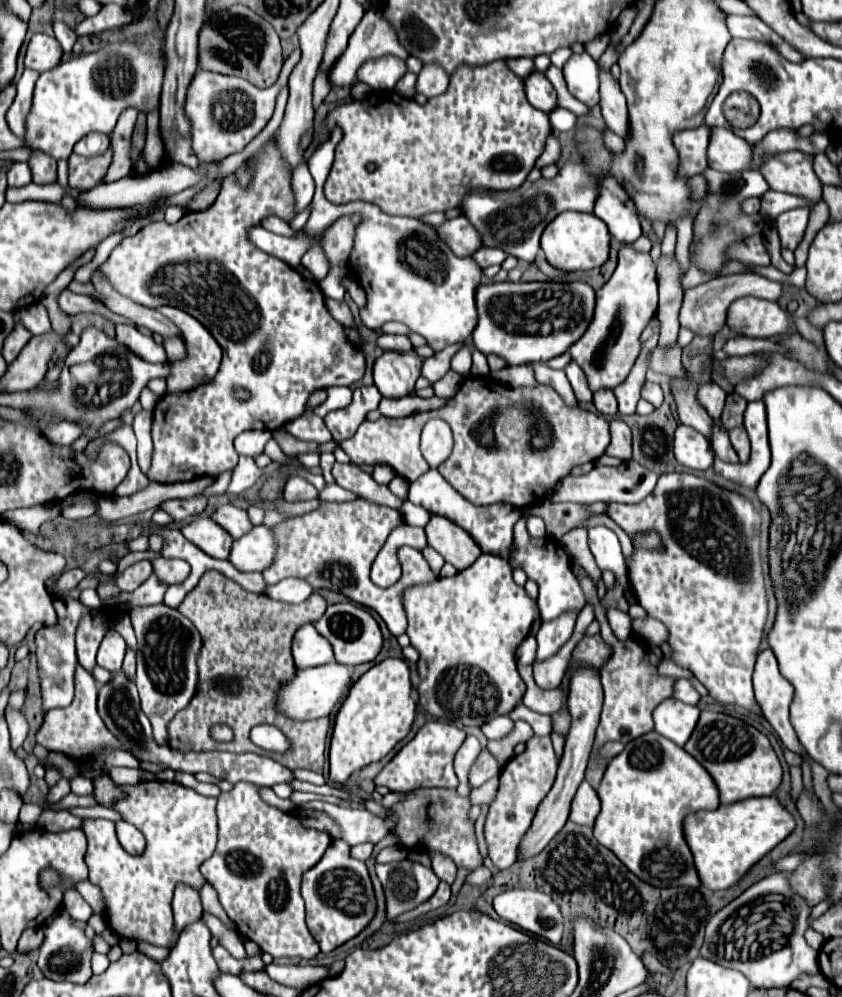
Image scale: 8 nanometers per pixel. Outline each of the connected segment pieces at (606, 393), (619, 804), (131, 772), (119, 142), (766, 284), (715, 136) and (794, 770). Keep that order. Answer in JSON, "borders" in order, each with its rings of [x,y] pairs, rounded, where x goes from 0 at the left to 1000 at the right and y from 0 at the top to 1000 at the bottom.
{"borders":[[[[720,389],[720,391],[708,391],[705,393],[705,399],[703,399],[703,405],[708,407],[708,411],[717,417],[732,417],[734,415],[734,405],[732,405],[732,399],[729,399],[729,393],[727,389]]],[[[777,732],[760,738],[724,762],[708,794],[715,812],[705,824],[705,841],[727,853],[748,875],[779,891],[791,891],[793,887],[831,889],[819,851],[810,837],[810,822],[819,814],[848,812],[855,808],[855,798],[843,776],[812,750]]],[[[137,769],[129,774],[133,782],[141,787],[158,787],[166,784],[165,772],[150,769]]],[[[152,108],[140,118],[140,124],[138,124],[133,136],[131,136],[133,164],[131,164],[131,171],[126,173],[126,179],[121,181],[124,185],[138,183],[140,179],[147,179],[147,177],[154,175],[154,136],[157,136],[162,116],[164,116],[164,110]]],[[[867,275],[867,277],[850,277],[836,285],[829,285],[819,291],[812,293],[812,301],[810,301],[810,309],[805,315],[808,327],[822,331],[827,337],[850,337],[850,333],[860,327],[862,321],[862,311],[865,307],[884,297],[895,297],[895,299],[905,299],[905,301],[924,301],[929,295],[929,287],[924,283],[917,283],[903,275]]],[[[843,128],[843,146],[838,150],[841,166],[853,173],[888,171],[893,148],[865,128]]],[[[939,769],[939,799],[943,804],[947,803],[950,794],[955,791],[952,783],[952,772],[950,769]]]]}

